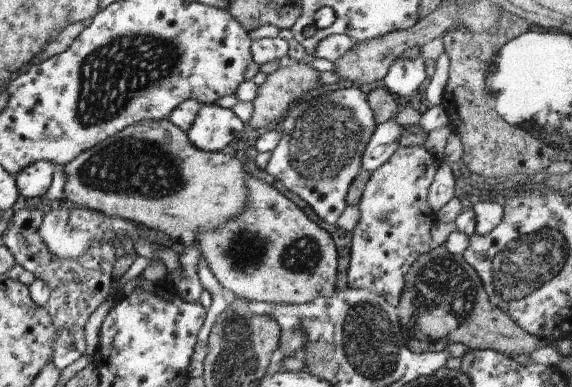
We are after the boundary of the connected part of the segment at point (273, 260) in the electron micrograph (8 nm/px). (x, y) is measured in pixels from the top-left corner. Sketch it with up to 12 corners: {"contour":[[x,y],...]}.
{"contour":[[248,175],[196,234],[224,288],[263,305],[336,292],[334,238]]}

